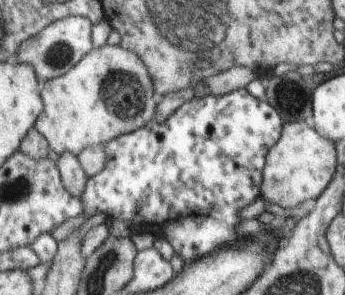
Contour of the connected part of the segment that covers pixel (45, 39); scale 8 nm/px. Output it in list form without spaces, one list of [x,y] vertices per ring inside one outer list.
[[[71,16],[56,21],[50,27],[43,29],[41,33],[31,37],[20,48],[19,63],[29,63],[37,69],[39,81],[42,85],[47,84],[57,77],[61,77],[79,66],[83,59],[96,49],[93,35],[96,24],[89,17]]]

